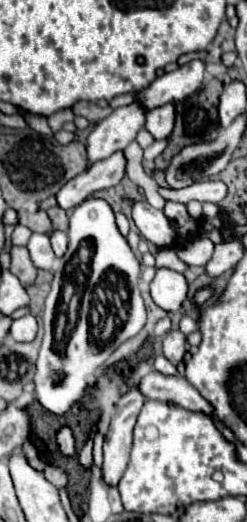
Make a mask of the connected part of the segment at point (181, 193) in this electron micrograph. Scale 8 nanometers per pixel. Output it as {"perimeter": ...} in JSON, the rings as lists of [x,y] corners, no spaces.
{"perimeter":[[[205,180],[205,182],[195,182],[193,186],[185,186],[181,190],[173,190],[173,188],[167,188],[167,186],[161,186],[159,188],[159,194],[165,198],[165,200],[171,200],[171,202],[181,202],[181,204],[187,204],[191,200],[197,200],[197,202],[221,202],[225,196],[227,196],[227,186],[223,182],[213,182],[213,180]]]}

